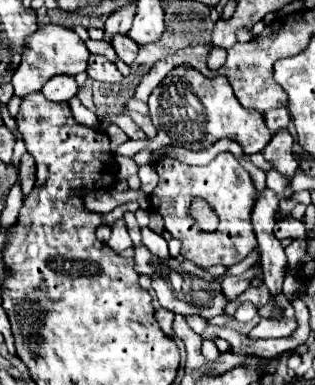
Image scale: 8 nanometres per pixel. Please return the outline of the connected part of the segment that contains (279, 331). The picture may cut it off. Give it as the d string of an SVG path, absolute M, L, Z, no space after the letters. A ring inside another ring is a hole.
M261 320L251 332L249 338L281 338L289 336L295 330L295 320Z

